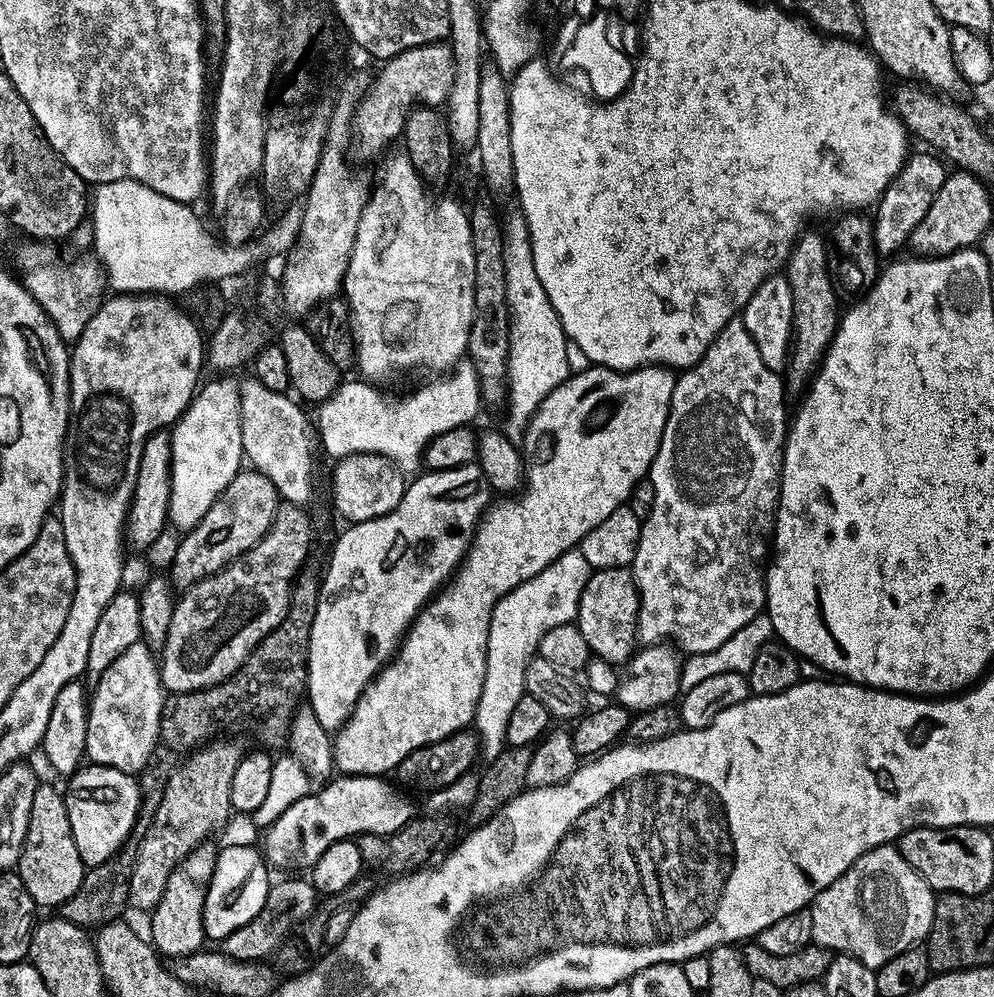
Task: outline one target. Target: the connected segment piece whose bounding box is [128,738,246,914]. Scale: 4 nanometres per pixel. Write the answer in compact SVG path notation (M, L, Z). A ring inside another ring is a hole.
M213 738L207 744L201 744L187 758L180 761L180 767L170 774L170 782L166 782L166 794L162 794L162 802L158 805L158 814L154 814L154 822L150 830L146 830L144 836L139 837L140 849L138 858L134 862L134 874L130 878L130 894L128 903L134 909L141 908L144 914L151 913L156 903L162 898L162 892L166 890L166 882L170 874L174 874L174 868L178 862L194 850L194 846L205 843L208 836L215 828L220 828L227 822L228 816L233 815L230 802L230 782L234 782L234 770L238 762L246 755L243 748L236 740L224 740L228 738Z

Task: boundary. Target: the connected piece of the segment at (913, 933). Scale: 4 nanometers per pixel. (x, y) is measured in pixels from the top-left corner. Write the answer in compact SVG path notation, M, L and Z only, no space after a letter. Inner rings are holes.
M895 843L883 844L858 858L826 890L822 890L813 898L810 905L813 924L812 943L820 948L826 948L833 954L852 956L858 962L873 970L880 968L890 958L902 954L902 950L910 950L921 942L927 941L928 932L934 922L937 893L926 881L906 862Z

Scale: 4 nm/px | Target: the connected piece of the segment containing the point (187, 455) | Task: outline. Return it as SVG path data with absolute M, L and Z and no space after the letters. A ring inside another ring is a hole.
M212 380L192 397L192 403L171 429L172 480L168 519L176 530L192 528L241 471L244 460L237 381Z

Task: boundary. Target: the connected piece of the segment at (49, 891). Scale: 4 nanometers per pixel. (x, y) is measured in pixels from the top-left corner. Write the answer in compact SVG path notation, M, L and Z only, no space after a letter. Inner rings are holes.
M37 783L34 802L30 805L30 826L26 830L26 842L20 855L18 871L30 898L41 909L59 909L82 886L86 871L78 846L74 846L74 834L70 834L70 814L66 814L64 792L52 784Z

